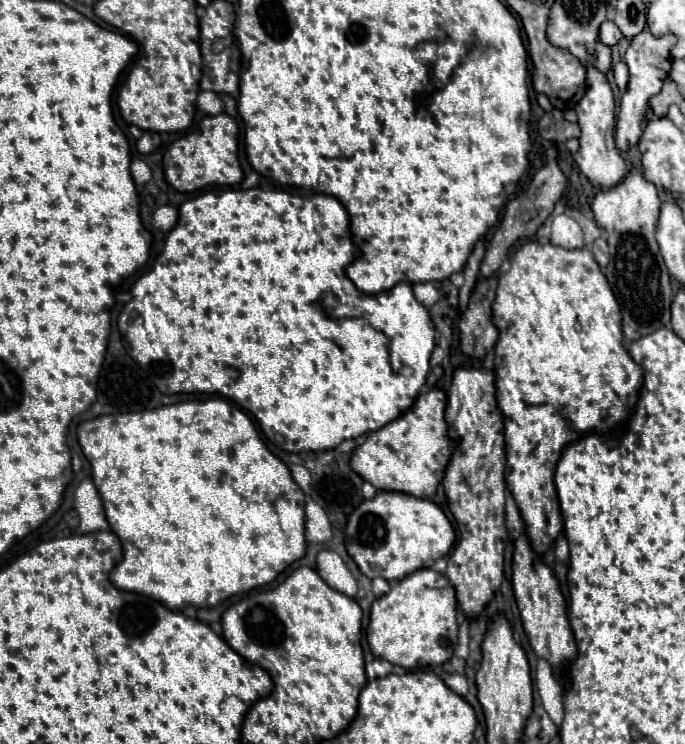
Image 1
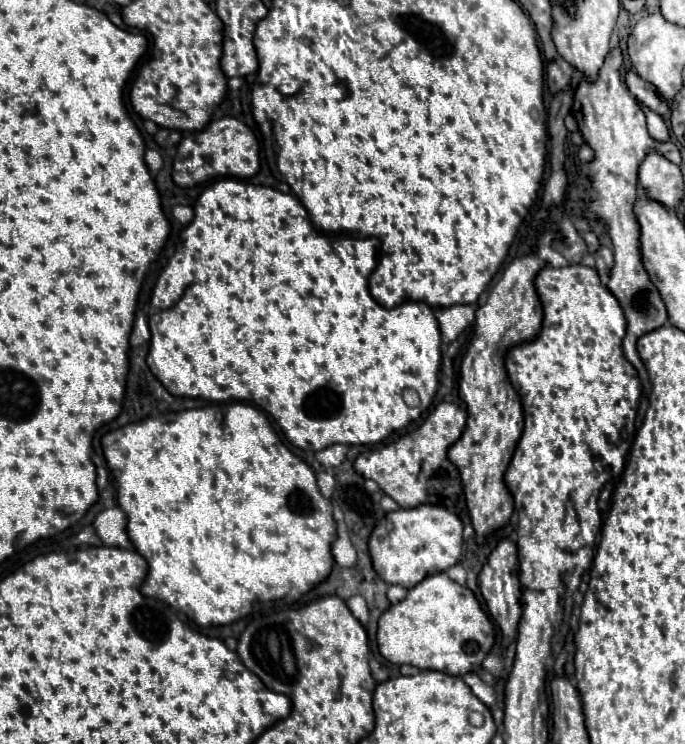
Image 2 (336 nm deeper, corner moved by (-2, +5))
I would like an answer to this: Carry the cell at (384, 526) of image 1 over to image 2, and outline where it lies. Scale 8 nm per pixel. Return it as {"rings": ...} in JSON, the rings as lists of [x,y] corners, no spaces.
{"rings":[[[421,504],[417,508],[399,508],[387,512],[369,536],[369,554],[373,568],[387,584],[413,588],[425,576],[443,572],[461,560],[463,524],[443,506]]]}

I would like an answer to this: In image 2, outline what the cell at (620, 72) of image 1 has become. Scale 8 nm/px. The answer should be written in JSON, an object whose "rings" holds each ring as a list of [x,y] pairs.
{"rings":[[[645,110],[647,116],[647,130],[655,140],[669,140],[667,126],[659,114],[653,114],[653,110]]]}

